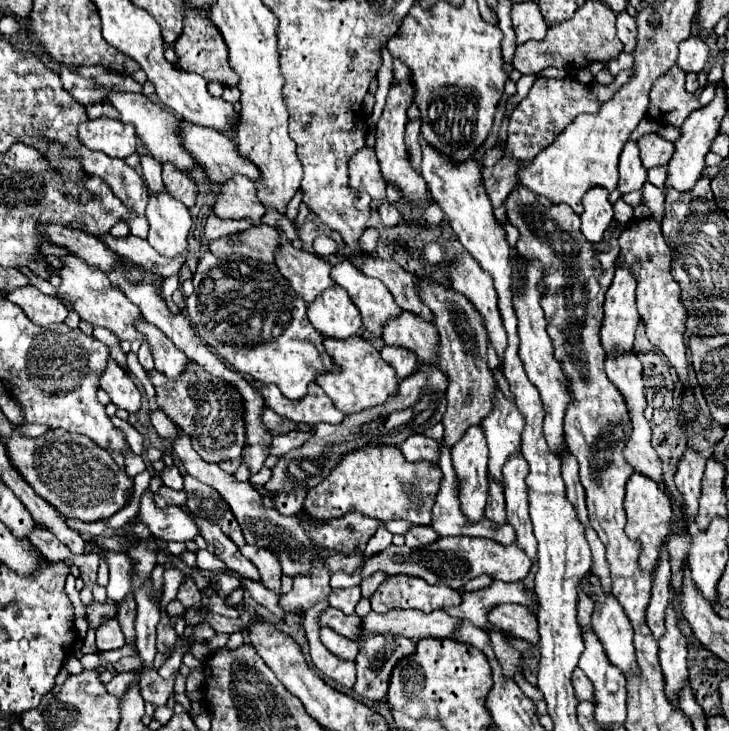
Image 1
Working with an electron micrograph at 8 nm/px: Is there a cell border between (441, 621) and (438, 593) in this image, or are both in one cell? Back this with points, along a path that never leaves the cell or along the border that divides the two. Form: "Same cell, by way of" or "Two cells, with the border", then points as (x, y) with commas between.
Two cells, with the border (372, 611), (376, 613), (386, 614), (387, 612), (396, 610), (401, 611), (404, 609), (417, 609), (421, 612), (431, 613), (440, 609), (445, 609)

